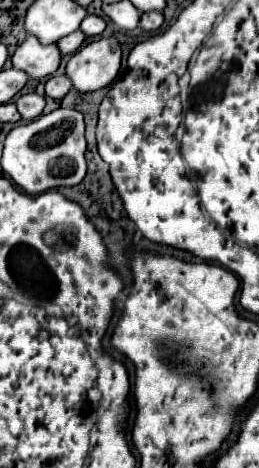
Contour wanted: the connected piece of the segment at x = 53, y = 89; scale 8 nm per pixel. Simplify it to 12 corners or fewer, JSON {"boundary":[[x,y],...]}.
{"boundary":[[64,74],[46,82],[46,96],[60,100],[70,92],[72,82]]}

